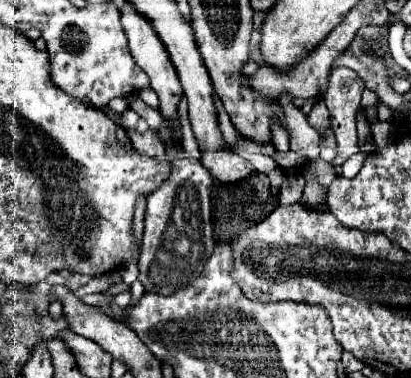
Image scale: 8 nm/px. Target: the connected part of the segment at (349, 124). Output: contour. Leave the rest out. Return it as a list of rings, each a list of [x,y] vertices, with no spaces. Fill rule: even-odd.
[[[337,67],[329,75],[327,91],[323,95],[331,115],[331,125],[337,137],[337,159],[335,167],[341,167],[351,155],[359,153],[357,145],[357,111],[361,105],[361,93],[365,85],[353,69]]]

